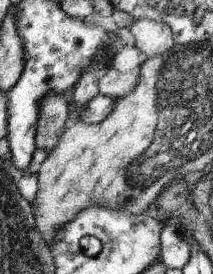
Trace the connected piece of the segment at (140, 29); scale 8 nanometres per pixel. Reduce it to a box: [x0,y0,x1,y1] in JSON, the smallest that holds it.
[130,19,176,57]

